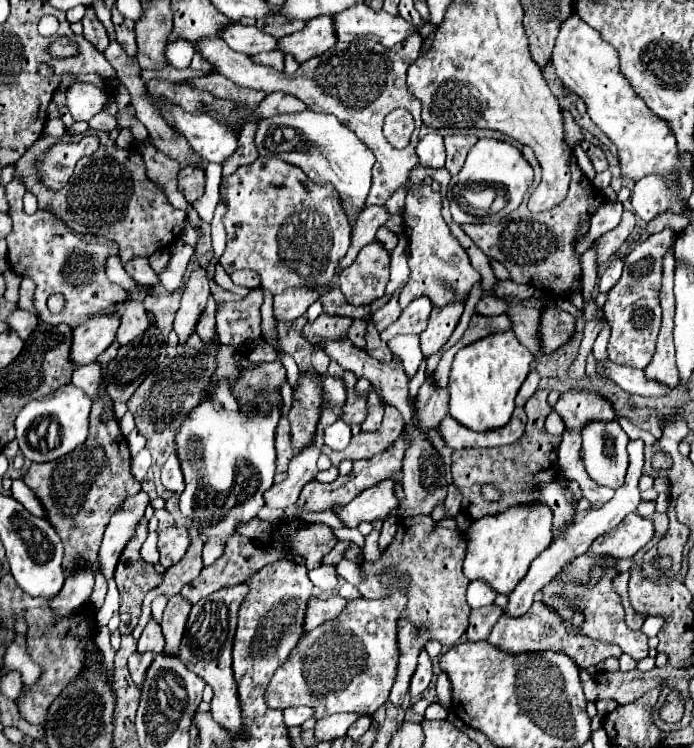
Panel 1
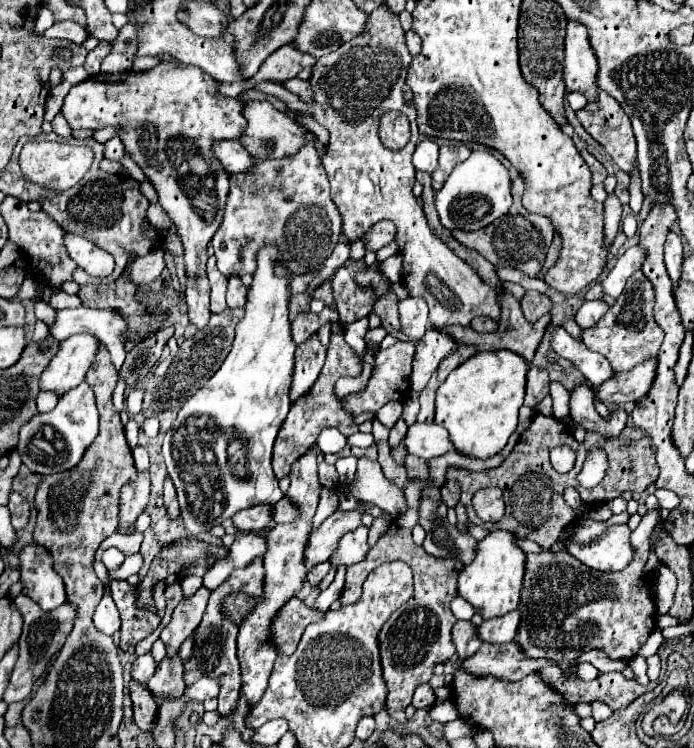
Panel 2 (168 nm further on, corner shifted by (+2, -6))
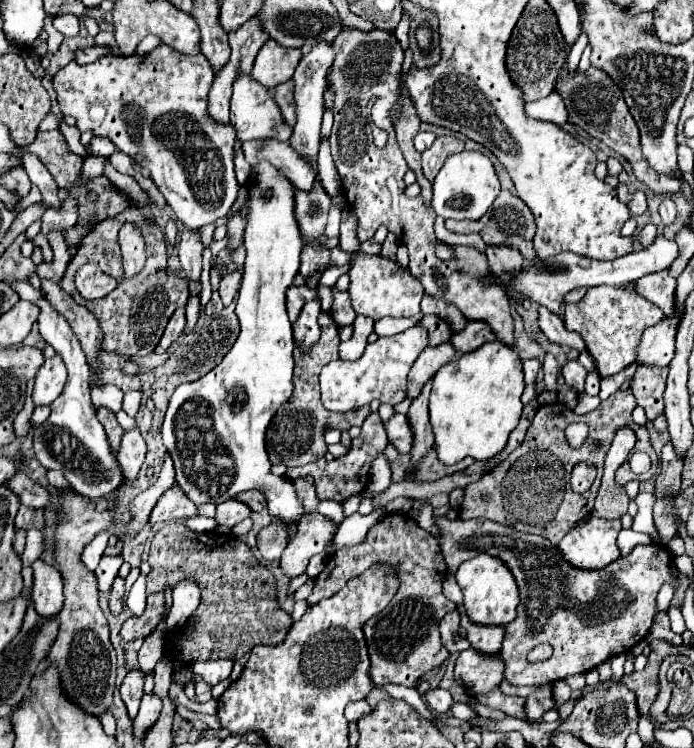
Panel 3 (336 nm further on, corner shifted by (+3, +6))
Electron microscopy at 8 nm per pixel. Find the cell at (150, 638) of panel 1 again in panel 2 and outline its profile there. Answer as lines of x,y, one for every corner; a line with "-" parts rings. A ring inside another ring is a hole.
152,654
138,656
132,664
132,680
136,680
142,688
146,688
146,682
152,678
154,670
156,670
156,664
154,664

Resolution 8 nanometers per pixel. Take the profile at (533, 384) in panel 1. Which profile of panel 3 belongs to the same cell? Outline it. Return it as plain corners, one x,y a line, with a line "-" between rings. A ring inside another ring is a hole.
537,358
525,360
525,362
523,362
523,374
525,374
525,382
527,382
527,384
535,384
539,370
541,370
541,362
539,362

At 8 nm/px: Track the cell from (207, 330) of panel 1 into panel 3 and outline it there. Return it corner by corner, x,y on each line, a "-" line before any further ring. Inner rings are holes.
183,228
177,250
179,250
179,260
181,260
181,268
183,268
185,276
191,282
199,282
201,270
203,270
203,260
201,260
203,244
201,244
197,232

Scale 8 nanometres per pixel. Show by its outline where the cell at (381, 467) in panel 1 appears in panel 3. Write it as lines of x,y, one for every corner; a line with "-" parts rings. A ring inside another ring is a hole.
249,490
249,492
241,492
241,496
237,496
237,500
245,502
253,512
261,512
267,506
265,494
257,492
257,490

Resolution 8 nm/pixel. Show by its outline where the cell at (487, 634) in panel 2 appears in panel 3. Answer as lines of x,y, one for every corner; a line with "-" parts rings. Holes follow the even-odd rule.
461,614
461,626
467,630
471,648
483,654
497,654
501,650
505,628
485,628
485,624
473,624
465,614

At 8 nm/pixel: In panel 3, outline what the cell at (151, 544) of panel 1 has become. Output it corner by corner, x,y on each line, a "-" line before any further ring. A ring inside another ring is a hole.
103,556
95,574
97,574
97,580
99,580
99,590
101,592
109,592
111,590
111,584
119,572
119,566
123,564
123,556

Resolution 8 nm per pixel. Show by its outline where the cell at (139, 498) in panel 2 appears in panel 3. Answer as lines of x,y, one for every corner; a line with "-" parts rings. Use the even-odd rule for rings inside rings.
137,428
123,434
121,450
117,454
117,462
121,466
125,482
133,482
137,478
137,474
141,470
141,464
145,460
145,452
147,452
147,444
141,438

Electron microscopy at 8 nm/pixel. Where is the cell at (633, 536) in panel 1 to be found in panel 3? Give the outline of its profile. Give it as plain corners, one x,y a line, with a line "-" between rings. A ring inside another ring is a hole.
589,516
567,532
559,542
559,550
577,568
605,568
621,556
617,546
619,532
621,520

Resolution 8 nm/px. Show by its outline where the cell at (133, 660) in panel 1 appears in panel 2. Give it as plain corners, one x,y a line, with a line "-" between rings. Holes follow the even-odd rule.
134,680
130,682
130,698
134,706
134,722
138,724
140,730
150,732
158,716
158,702
150,696
148,688
138,688

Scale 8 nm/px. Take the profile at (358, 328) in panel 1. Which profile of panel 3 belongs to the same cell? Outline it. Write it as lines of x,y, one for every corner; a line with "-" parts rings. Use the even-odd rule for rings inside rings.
325,312
319,314
319,324
321,324
323,332
321,332
319,342
309,350
309,354
301,354
299,350
295,350
293,396
289,398
289,402
285,402
281,406
281,410
277,410
273,422
269,424
269,430
267,430
267,454
273,464
305,466
305,464
321,458
327,450
327,444
323,440
323,432
327,426
339,428
339,430
349,430
351,426
361,426
365,416
371,412
369,406
363,406
357,412
329,412
321,404
317,376
327,362
339,358
339,328
337,328
337,324
333,324
331,314
325,314

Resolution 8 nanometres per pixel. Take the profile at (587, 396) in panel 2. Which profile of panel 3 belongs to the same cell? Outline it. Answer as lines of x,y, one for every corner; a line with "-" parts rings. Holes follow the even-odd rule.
569,360
569,362
563,366
563,378
565,378
565,382
567,382
577,394
583,394
587,370
585,370
577,360

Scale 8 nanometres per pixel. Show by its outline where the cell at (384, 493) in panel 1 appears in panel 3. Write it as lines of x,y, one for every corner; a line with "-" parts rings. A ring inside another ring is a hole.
313,512
303,518
281,556
283,572
291,578
303,574
309,564
309,558
317,552
325,552
329,540
333,538
333,532
335,522
319,512

